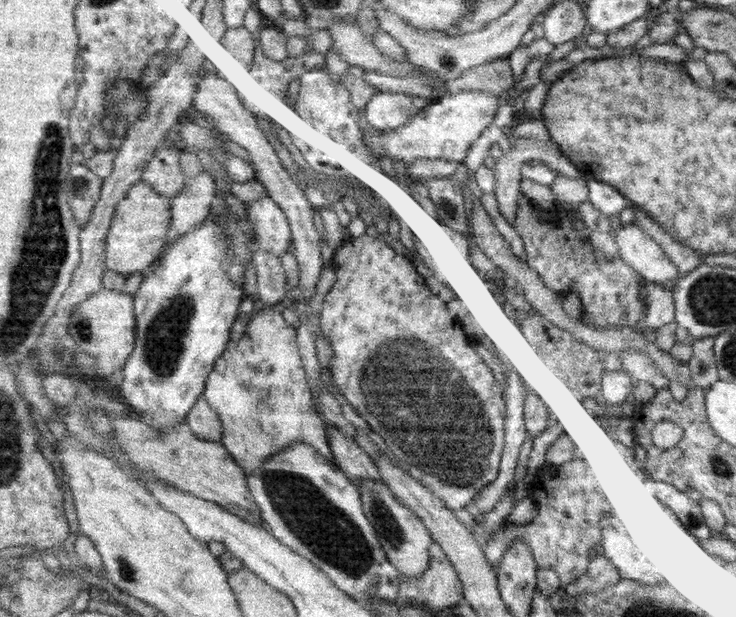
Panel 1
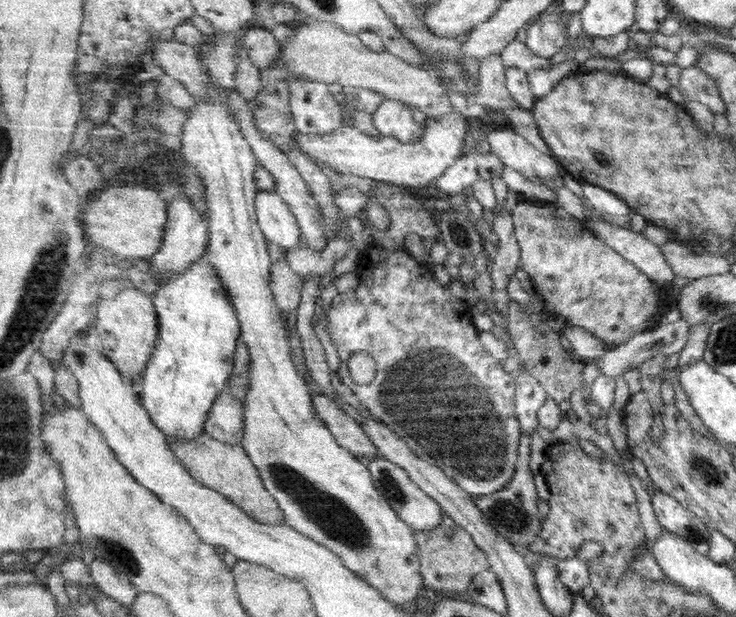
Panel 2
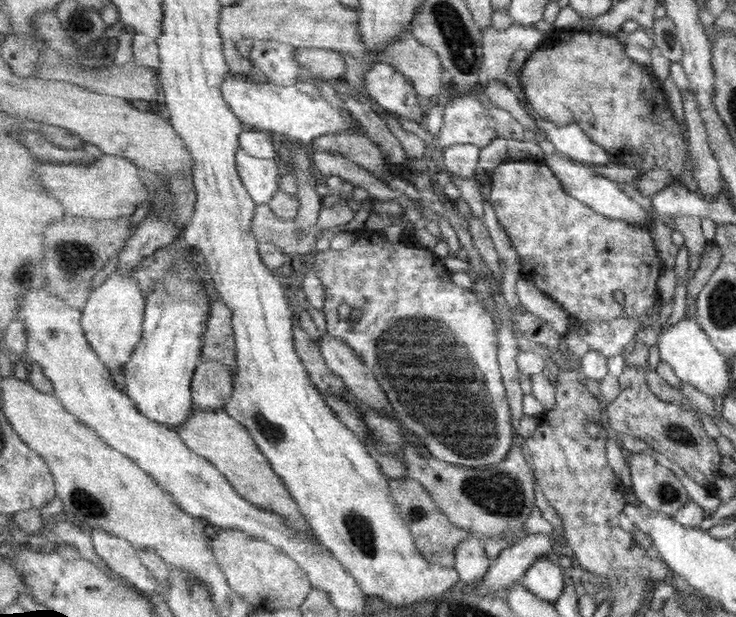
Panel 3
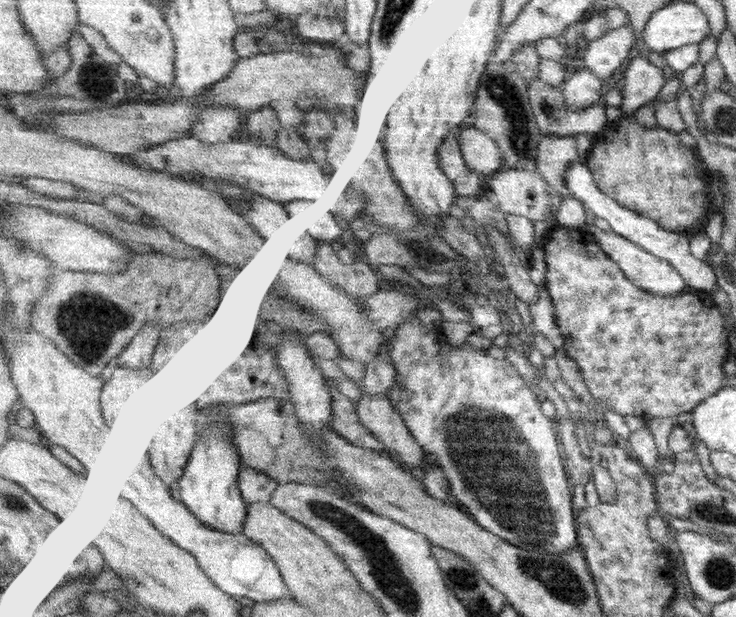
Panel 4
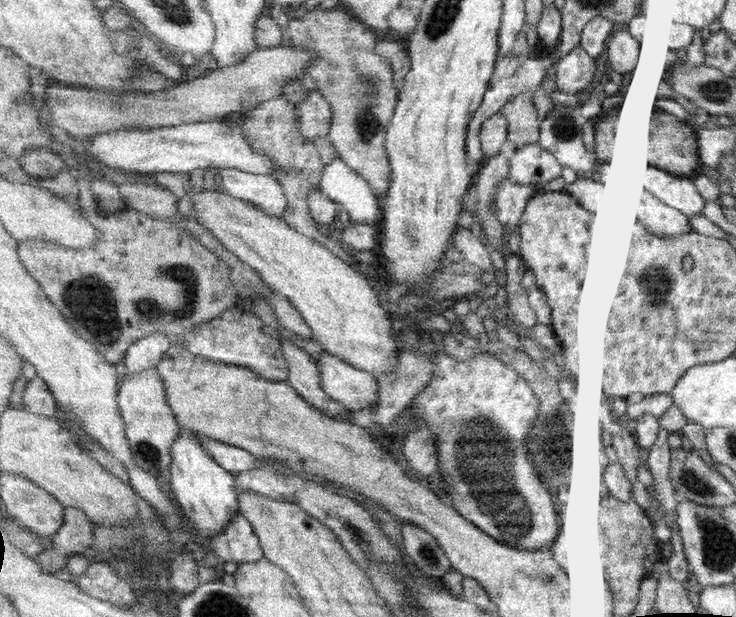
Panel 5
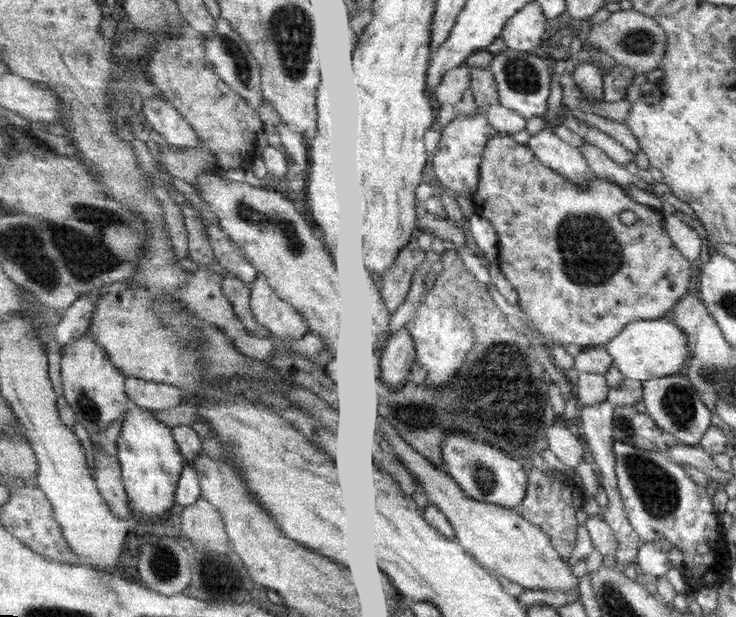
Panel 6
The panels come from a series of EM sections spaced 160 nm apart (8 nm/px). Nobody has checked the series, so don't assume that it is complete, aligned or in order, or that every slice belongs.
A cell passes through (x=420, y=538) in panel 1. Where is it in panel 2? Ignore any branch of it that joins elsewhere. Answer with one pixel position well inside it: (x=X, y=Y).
(x=422, y=512)

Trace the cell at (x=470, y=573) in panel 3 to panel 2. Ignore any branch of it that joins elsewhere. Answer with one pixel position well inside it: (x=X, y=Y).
(x=487, y=590)

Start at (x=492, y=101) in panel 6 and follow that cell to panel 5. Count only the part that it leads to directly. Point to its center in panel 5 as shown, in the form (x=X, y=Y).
(x=524, y=126)

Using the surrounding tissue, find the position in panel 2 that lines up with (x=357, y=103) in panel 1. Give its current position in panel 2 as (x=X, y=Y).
(x=353, y=112)

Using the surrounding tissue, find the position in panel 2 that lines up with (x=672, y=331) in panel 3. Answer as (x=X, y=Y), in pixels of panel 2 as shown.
(x=681, y=360)

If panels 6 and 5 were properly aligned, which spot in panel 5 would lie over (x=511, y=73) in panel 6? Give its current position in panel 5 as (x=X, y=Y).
(x=553, y=120)

